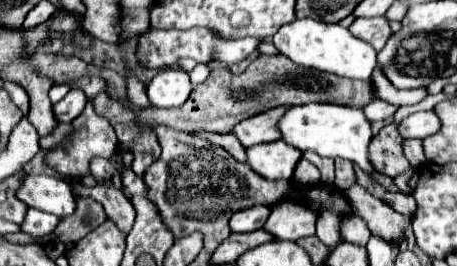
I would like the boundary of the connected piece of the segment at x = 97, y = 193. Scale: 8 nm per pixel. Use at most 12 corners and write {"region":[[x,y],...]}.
{"region":[[71,182],[77,196],[103,204],[107,216],[127,234],[135,210],[111,184],[83,188]]}

